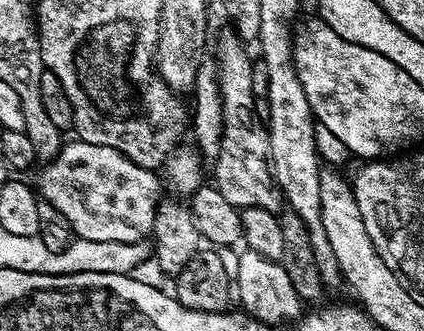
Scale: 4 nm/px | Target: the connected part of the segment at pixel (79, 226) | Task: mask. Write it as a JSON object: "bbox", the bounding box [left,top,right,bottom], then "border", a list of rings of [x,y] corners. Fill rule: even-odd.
{"bbox":[36,138,163,243],"border":[[[76,138],[62,143],[61,153],[48,161],[37,176],[36,191],[44,203],[49,204],[68,222],[74,237],[91,242],[139,243],[152,233],[157,210],[162,203],[163,180],[154,169],[144,168],[111,146],[95,146]]]}

